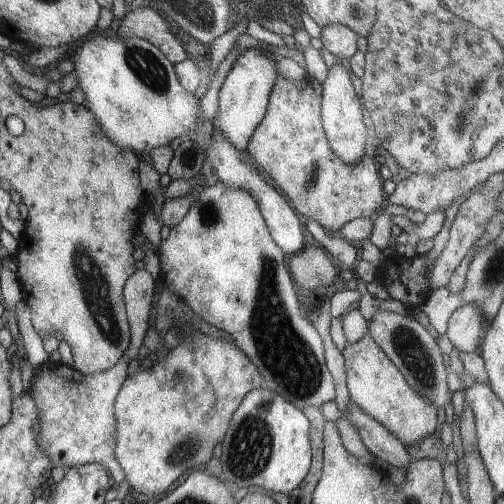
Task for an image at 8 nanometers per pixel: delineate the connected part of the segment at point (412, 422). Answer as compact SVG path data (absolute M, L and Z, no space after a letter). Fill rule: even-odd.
M366 334L355 344L347 345L342 351L345 358L346 382L350 400L364 412L378 420L404 446L414 446L416 442L428 438L438 426L438 412L432 402L416 394L414 387L404 378L383 347L372 336Z

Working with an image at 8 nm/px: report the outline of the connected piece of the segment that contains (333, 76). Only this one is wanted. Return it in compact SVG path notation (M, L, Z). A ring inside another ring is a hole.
M338 62L329 69L326 81L323 83L322 95L322 122L323 130L326 132L327 142L332 153L346 165L356 165L360 163L366 154L366 138L368 130L364 124L365 112L362 112L362 104L356 96L354 84L344 70L344 66Z

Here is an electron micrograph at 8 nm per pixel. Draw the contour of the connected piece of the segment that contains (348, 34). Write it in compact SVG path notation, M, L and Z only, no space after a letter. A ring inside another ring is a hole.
M342 24L335 26L329 25L322 27L322 39L320 42L339 60L350 59L360 48L363 48L364 42L354 30Z

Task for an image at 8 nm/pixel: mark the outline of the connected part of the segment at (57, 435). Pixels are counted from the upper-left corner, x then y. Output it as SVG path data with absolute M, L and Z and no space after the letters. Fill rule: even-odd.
M124 356L111 370L86 375L74 368L72 362L42 365L41 369L32 370L30 392L39 409L39 418L35 423L37 442L41 452L52 462L54 467L63 467L70 471L79 465L99 463L107 468L112 478L119 485L127 480L127 471L120 463L117 449L119 446L119 419L117 418L117 399L128 379L128 368L131 360Z

